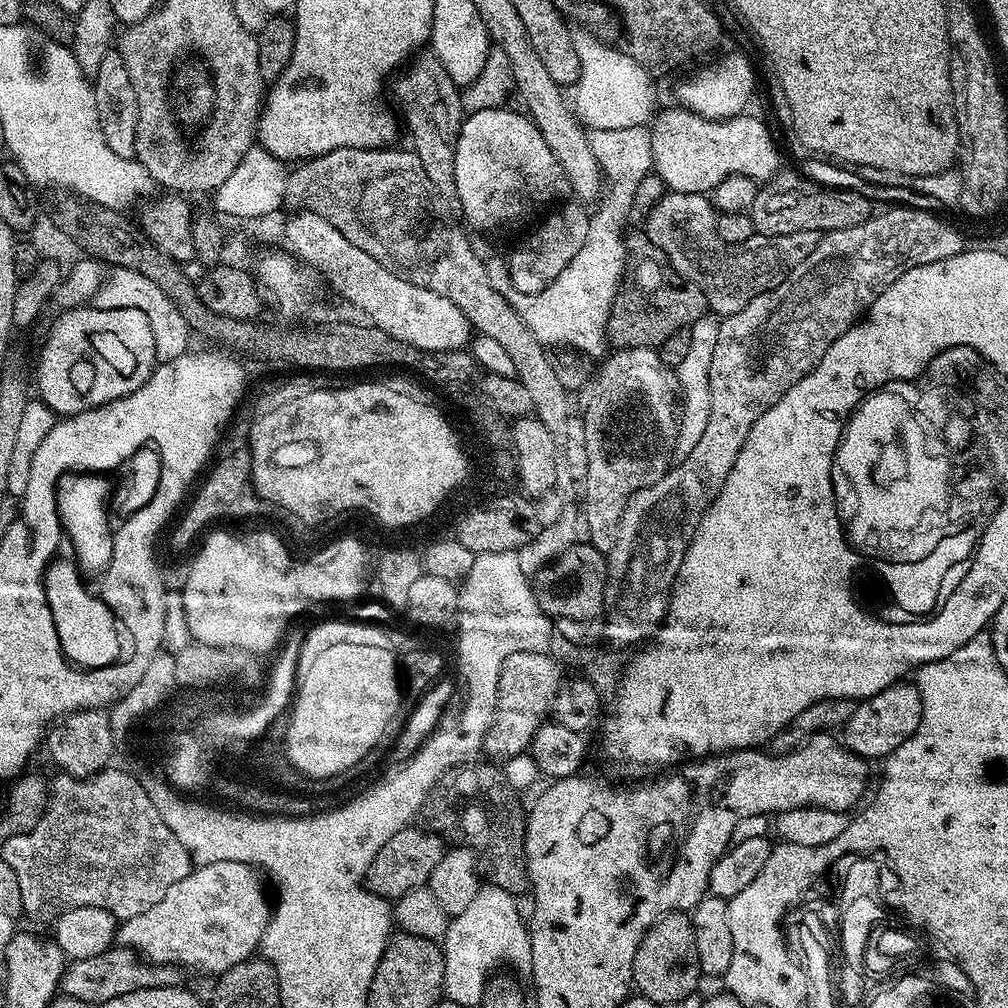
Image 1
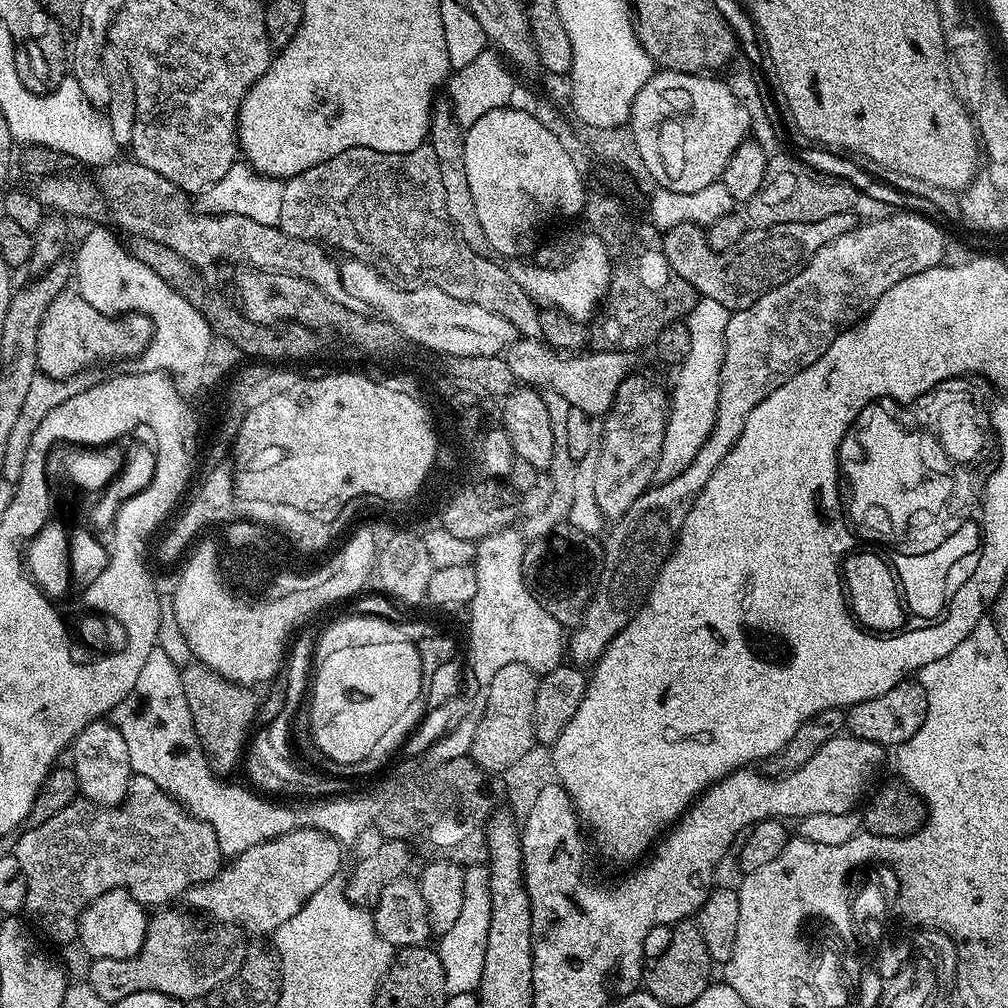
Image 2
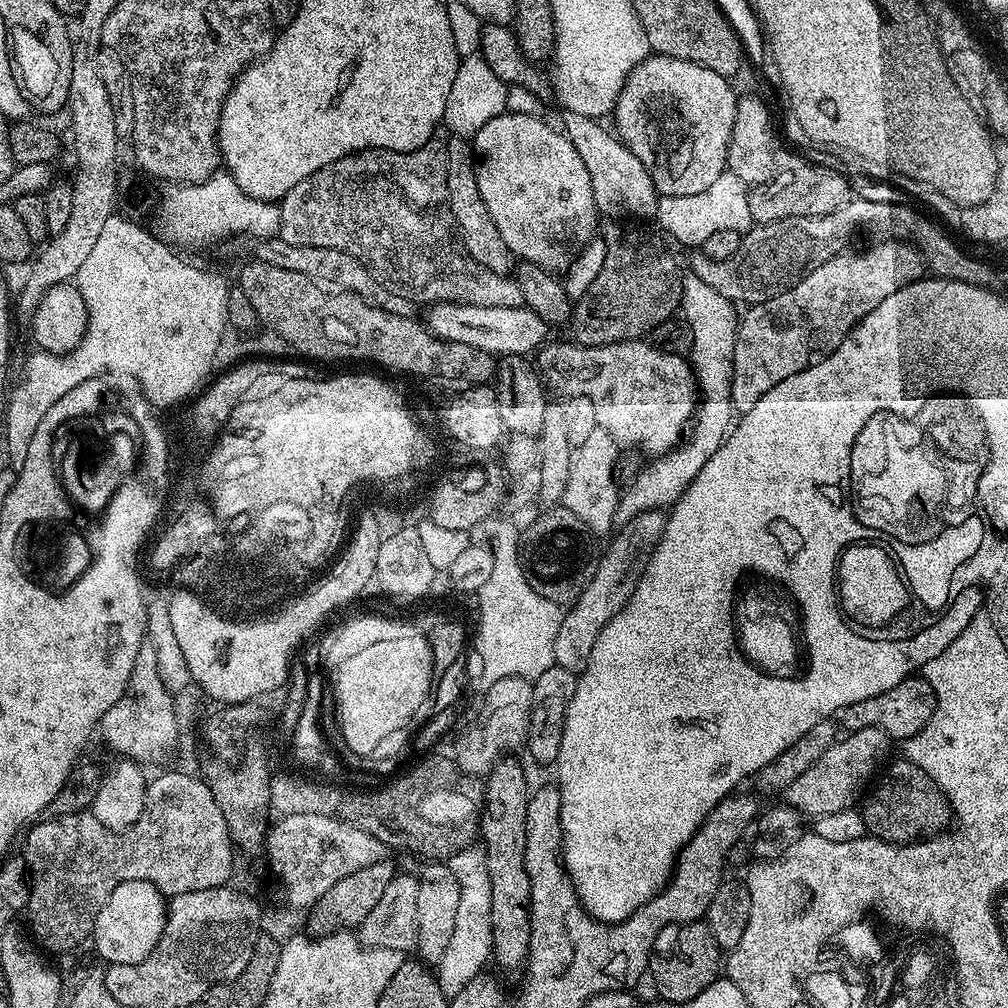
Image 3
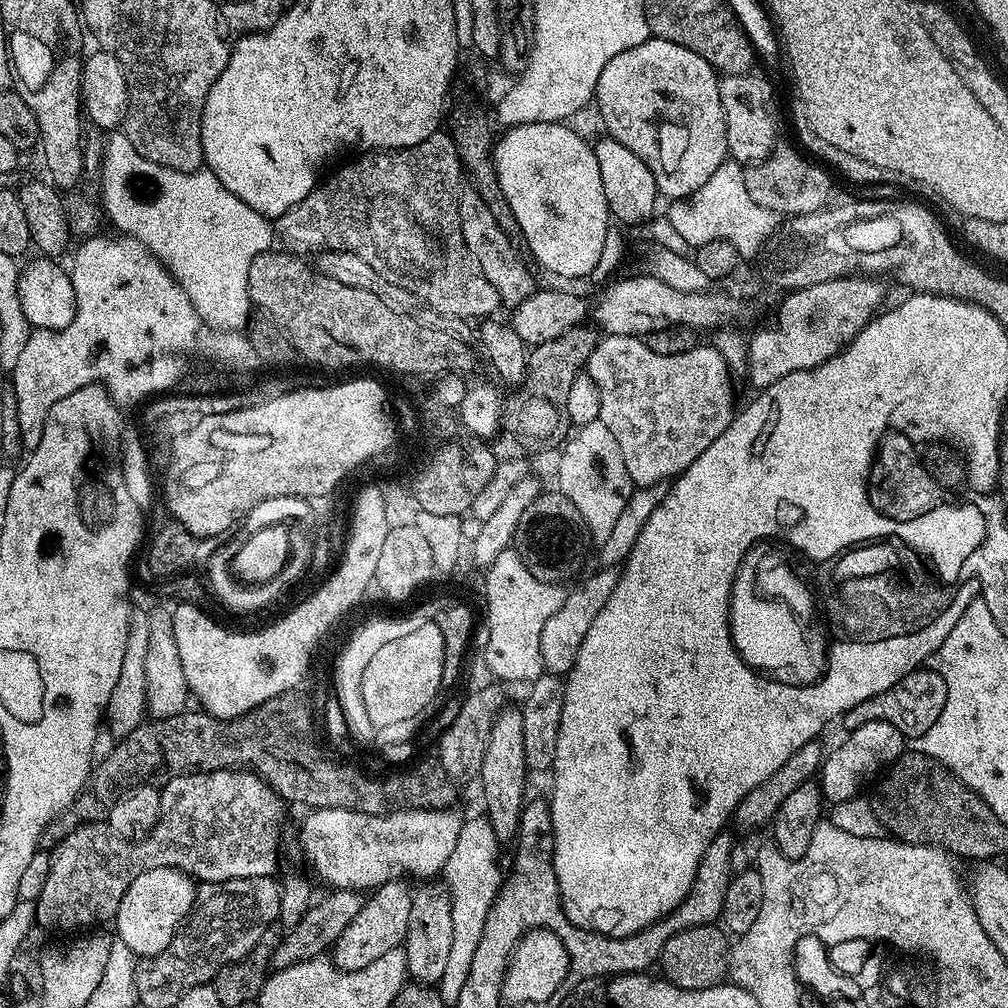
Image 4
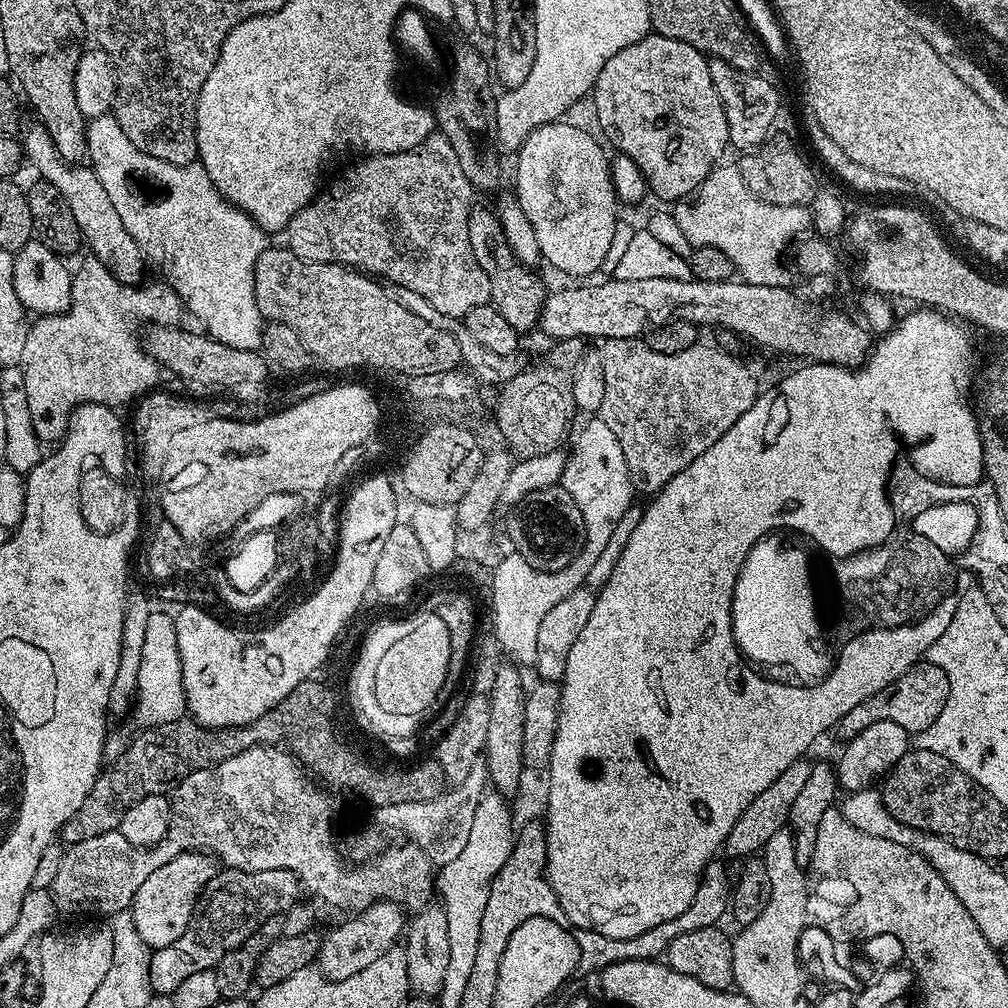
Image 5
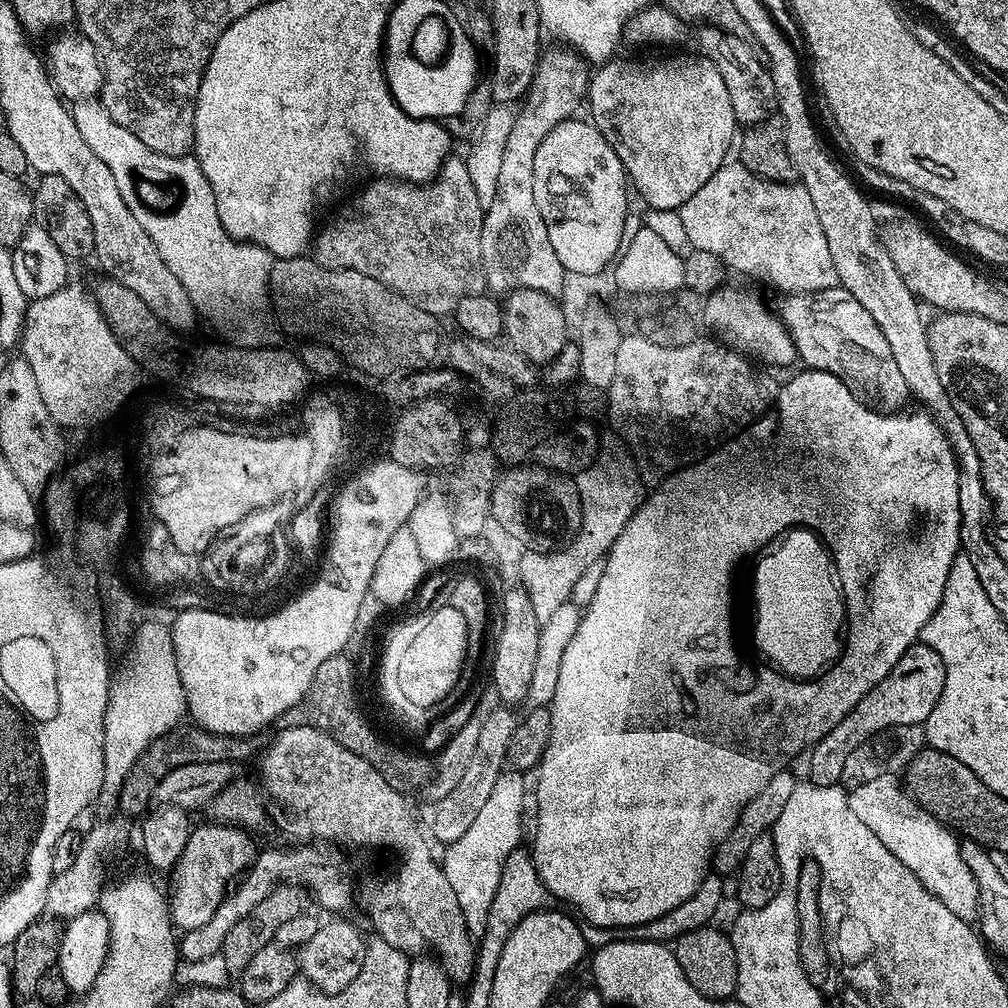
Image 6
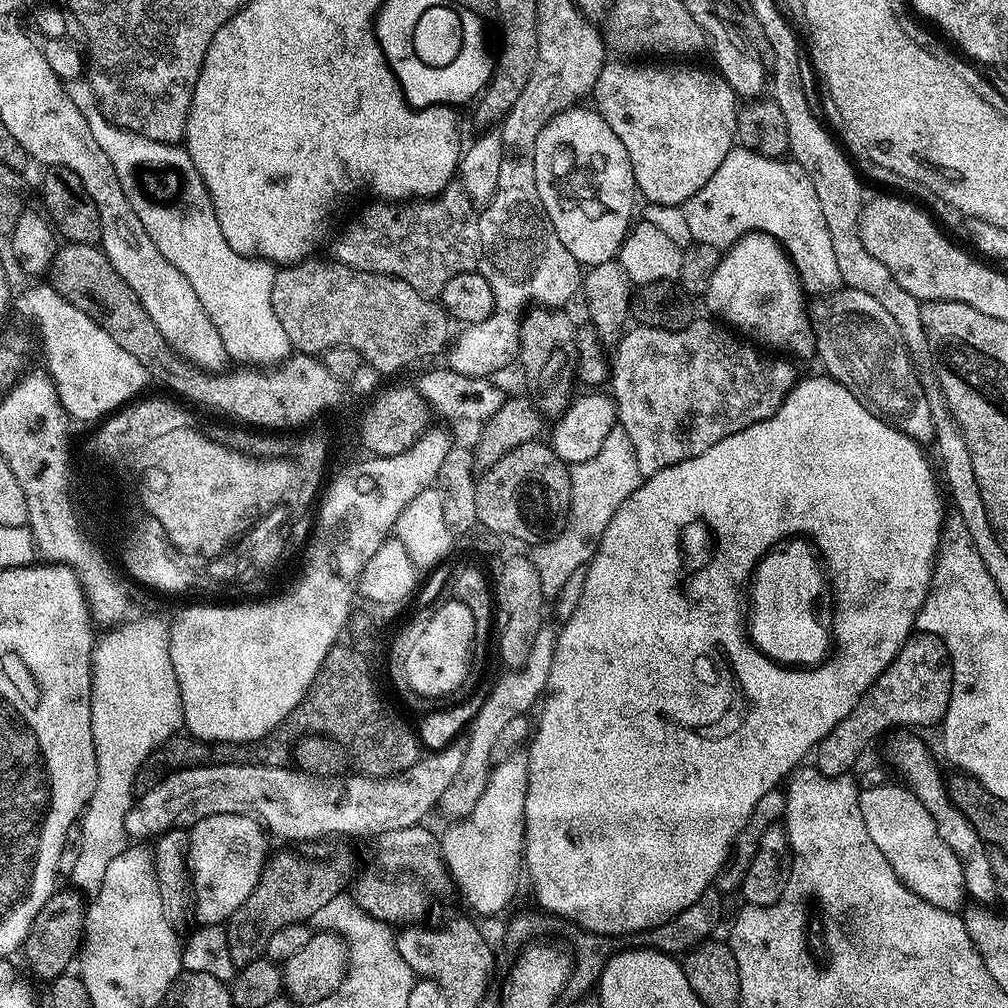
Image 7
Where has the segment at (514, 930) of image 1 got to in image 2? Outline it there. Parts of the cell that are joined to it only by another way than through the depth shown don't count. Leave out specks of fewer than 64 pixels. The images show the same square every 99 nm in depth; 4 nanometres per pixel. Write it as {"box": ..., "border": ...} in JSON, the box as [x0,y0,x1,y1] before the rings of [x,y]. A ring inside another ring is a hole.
{"box":[442,864,490,994],"border":[[[469,864],[464,868],[464,897],[462,911],[450,930],[442,934],[442,974],[449,994],[466,994],[477,991],[482,978],[484,961],[484,935],[490,930],[490,886],[484,864]]]}

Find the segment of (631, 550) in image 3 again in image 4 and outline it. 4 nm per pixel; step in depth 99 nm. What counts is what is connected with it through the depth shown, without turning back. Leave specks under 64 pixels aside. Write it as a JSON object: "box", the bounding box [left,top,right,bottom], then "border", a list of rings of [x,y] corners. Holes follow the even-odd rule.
{"box":[542,566,618,676],"border":[[[604,566],[593,576],[585,575],[580,585],[573,592],[565,595],[562,606],[558,606],[556,613],[542,626],[542,662],[545,673],[553,676],[564,676],[574,666],[578,658],[578,650],[582,650],[582,642],[586,639],[586,630],[590,630],[594,618],[598,618],[602,606],[610,602],[610,594],[614,594],[614,588],[618,579],[615,567]]]}

